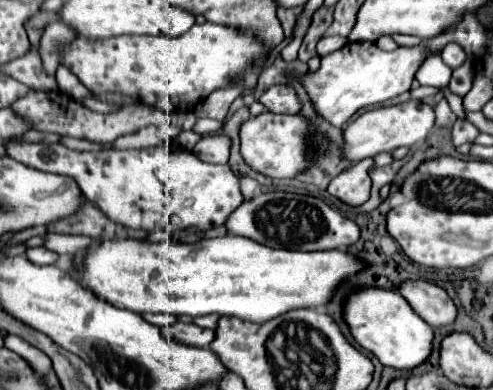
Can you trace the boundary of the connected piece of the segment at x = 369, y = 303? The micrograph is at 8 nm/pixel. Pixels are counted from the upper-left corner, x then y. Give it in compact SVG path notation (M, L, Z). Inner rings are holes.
M380 287L356 289L346 297L342 317L354 341L362 349L374 353L382 365L394 369L414 369L424 363L432 351L432 327L414 313L414 309L398 291Z

